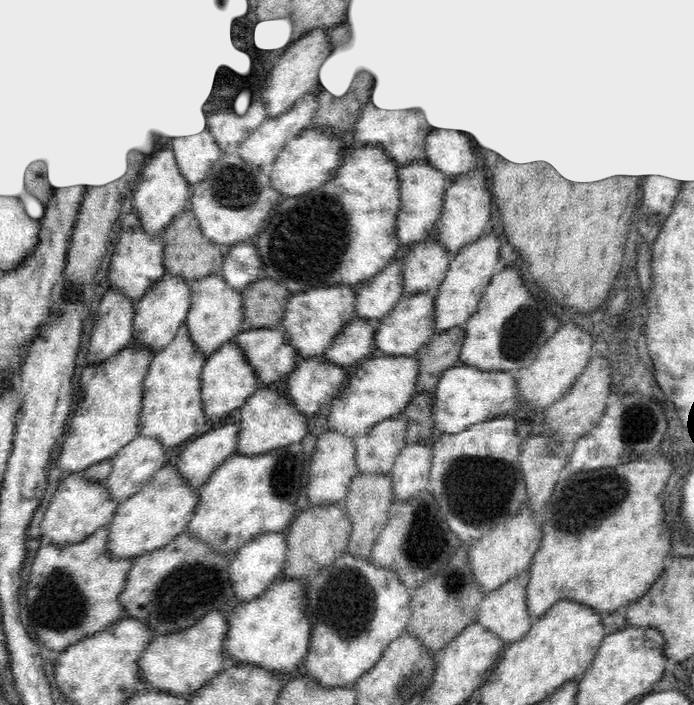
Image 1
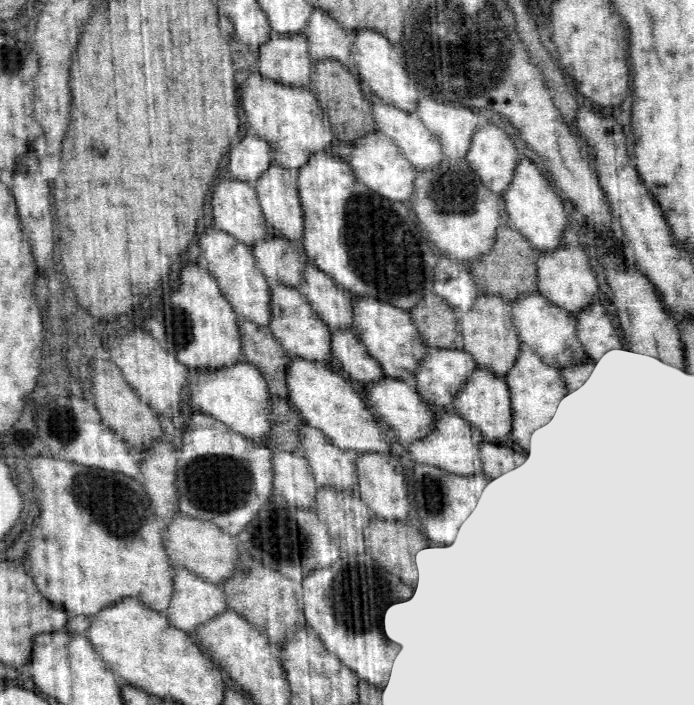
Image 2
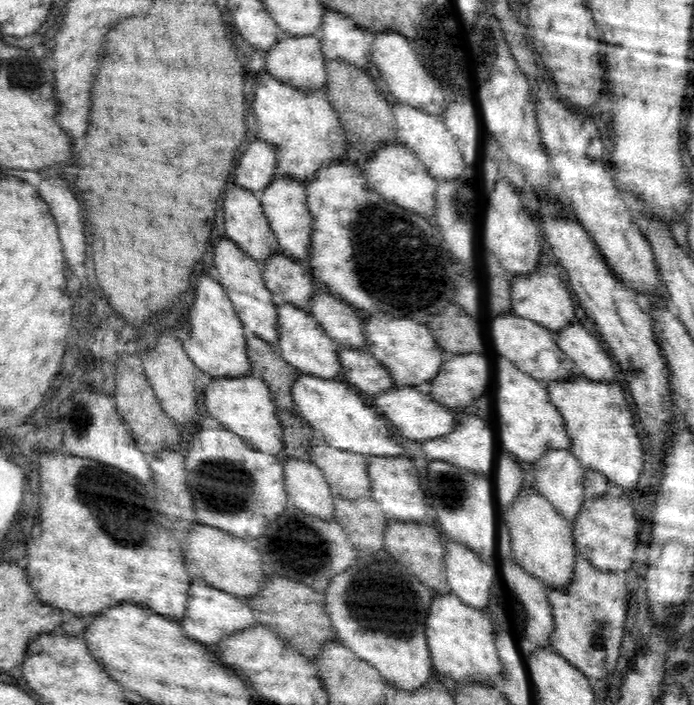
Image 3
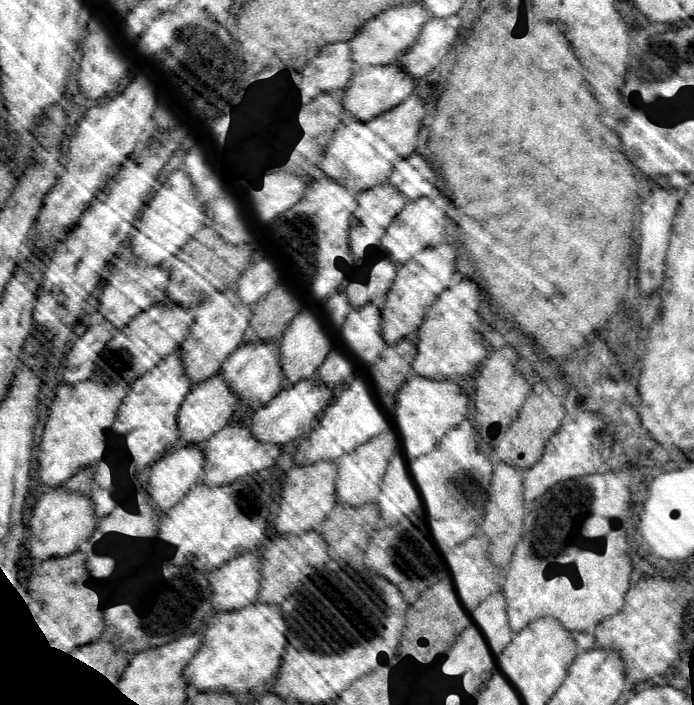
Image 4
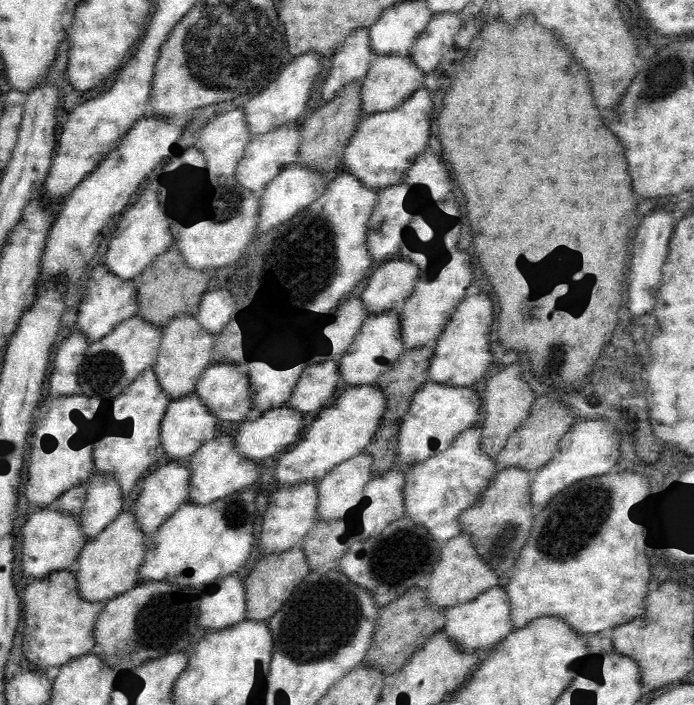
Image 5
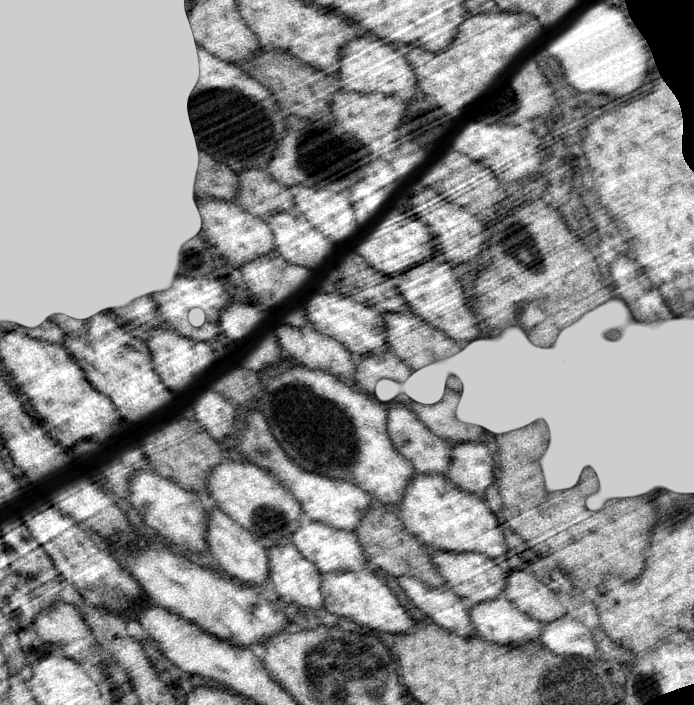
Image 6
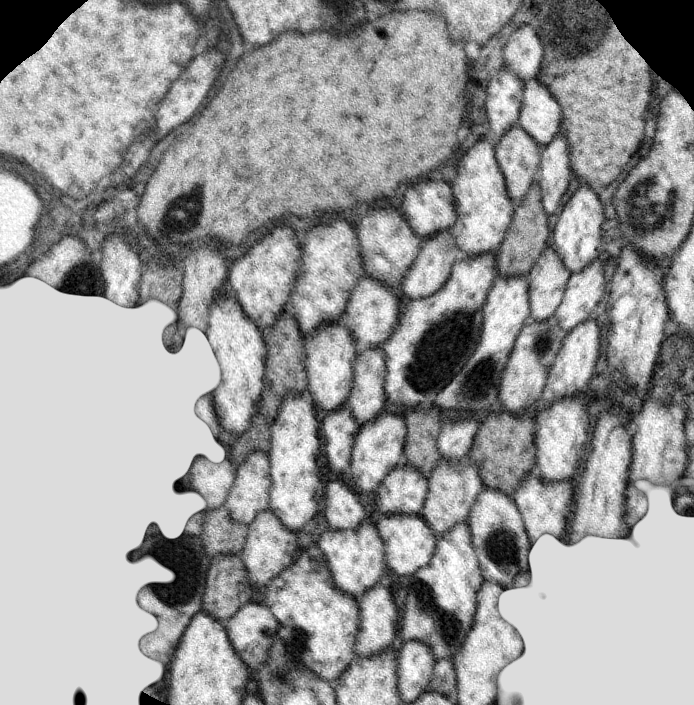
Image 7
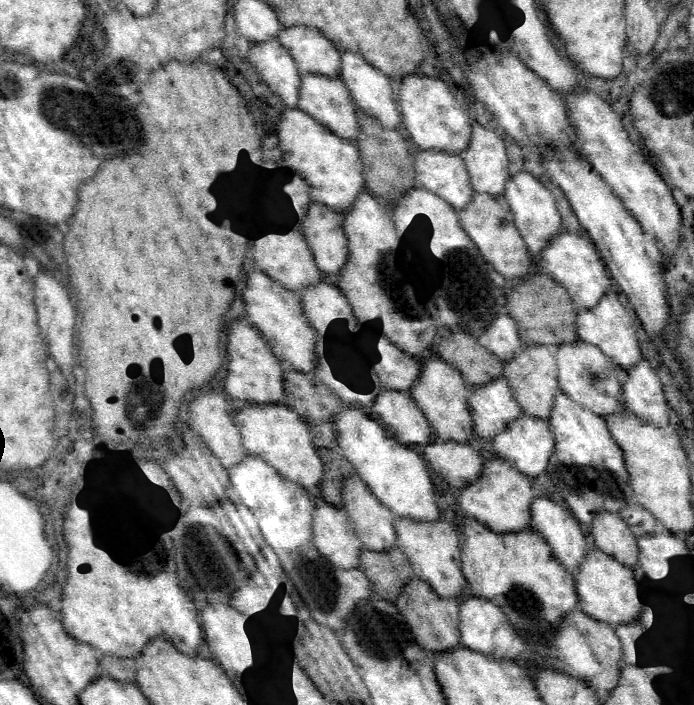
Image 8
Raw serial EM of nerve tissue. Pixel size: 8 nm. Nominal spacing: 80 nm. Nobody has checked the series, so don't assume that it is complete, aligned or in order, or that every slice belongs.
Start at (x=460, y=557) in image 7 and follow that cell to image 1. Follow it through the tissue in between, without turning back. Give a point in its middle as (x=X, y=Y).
(x=171, y=396)

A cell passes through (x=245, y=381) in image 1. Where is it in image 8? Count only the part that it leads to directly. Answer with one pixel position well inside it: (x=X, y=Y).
(x=526, y=442)

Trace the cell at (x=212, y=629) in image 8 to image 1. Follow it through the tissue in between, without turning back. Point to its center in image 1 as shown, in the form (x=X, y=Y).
(x=505, y=610)

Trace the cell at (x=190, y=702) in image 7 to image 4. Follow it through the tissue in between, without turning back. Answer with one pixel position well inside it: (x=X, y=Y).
(x=241, y=649)

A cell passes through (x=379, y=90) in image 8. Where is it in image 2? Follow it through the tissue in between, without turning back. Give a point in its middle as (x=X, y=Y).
(x=327, y=40)

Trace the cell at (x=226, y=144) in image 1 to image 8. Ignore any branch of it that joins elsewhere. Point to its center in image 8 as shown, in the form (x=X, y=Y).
(x=485, y=156)

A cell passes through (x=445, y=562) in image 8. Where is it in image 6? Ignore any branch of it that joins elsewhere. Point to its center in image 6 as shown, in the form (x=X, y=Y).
(x=243, y=238)

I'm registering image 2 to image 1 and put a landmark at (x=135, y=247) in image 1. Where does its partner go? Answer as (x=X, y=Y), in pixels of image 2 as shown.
(x=561, y=254)

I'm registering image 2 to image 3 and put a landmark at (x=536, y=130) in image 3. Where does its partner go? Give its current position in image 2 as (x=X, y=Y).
(x=561, y=124)

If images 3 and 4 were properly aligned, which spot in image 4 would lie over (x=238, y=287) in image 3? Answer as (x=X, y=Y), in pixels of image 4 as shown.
(x=431, y=280)

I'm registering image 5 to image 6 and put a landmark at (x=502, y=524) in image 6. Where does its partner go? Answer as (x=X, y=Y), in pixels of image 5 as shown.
(x=429, y=125)

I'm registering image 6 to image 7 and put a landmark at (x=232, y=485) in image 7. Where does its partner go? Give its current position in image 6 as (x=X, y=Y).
(x=304, y=221)

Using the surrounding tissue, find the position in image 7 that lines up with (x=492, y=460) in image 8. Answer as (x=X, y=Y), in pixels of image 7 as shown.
(x=372, y=538)

